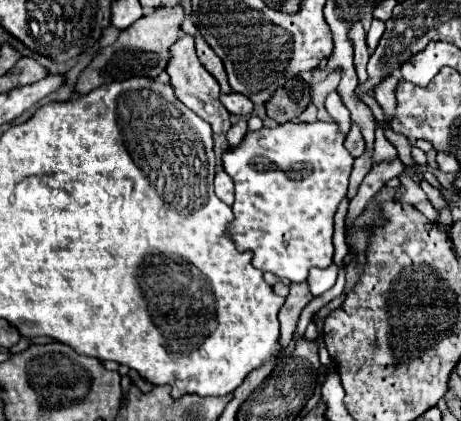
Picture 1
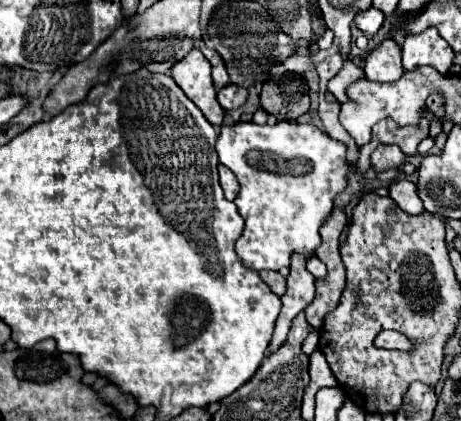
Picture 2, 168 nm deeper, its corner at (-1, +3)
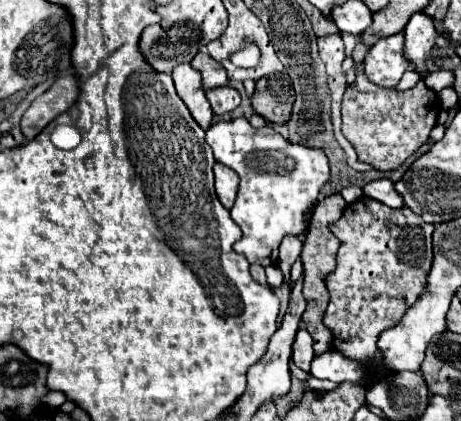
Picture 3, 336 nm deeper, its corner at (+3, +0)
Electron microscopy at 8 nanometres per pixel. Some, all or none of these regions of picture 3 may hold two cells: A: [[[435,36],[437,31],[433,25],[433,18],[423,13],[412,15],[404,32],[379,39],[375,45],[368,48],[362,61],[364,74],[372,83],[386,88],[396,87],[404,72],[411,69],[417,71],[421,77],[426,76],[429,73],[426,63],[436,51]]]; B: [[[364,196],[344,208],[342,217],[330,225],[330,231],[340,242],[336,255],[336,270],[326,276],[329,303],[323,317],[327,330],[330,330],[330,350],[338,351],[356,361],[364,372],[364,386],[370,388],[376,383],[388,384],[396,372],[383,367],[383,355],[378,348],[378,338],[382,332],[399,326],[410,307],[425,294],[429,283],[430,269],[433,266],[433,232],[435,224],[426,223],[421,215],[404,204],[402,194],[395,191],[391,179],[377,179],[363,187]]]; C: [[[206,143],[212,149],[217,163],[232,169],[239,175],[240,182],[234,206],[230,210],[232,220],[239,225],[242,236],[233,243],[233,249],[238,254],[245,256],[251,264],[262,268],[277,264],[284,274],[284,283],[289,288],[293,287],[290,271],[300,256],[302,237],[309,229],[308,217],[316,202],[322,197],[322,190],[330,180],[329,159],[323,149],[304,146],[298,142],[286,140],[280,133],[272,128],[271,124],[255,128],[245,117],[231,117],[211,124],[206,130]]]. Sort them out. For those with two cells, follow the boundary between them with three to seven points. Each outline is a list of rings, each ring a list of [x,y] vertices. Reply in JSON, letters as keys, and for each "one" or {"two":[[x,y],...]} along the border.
{"A":{"two":[[403,32],[402,56],[412,68]]},"B":{"two":[[364,196],[379,200],[393,208],[404,206]]},"C":{"two":[[301,238],[290,236],[285,237],[281,241],[278,246],[277,263]]}}

